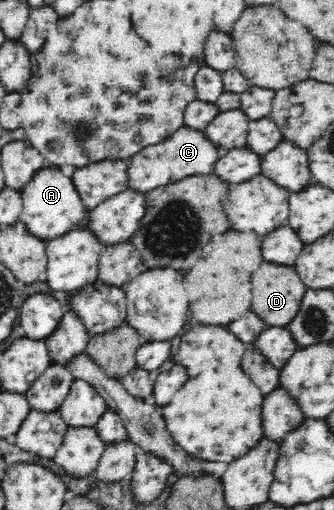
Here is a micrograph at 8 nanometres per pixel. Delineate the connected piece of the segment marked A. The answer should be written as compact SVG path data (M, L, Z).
M46 167L32 177L30 183L23 188L22 212L19 221L24 224L30 234L44 242L58 239L59 236L68 234L71 230L82 228L86 216L84 214L84 204L80 200L80 195L76 192L76 187L71 178L63 176L62 172Z

